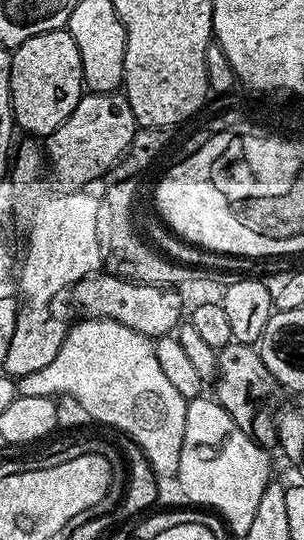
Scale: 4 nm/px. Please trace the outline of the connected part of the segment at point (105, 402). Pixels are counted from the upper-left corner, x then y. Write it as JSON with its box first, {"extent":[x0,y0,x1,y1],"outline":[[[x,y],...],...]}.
{"extent":[17,318,188,479],"outline":[[[82,318],[66,331],[66,339],[60,344],[60,352],[52,359],[52,364],[40,368],[40,372],[30,372],[17,379],[21,396],[44,396],[54,398],[58,394],[71,394],[82,405],[82,410],[90,418],[115,426],[121,433],[135,442],[148,456],[159,479],[177,479],[180,468],[180,448],[184,444],[186,427],[186,404],[188,399],[180,396],[176,388],[164,376],[160,360],[156,360],[154,342],[140,332],[128,328],[111,318]]]}

